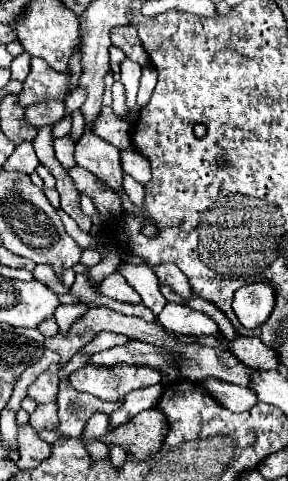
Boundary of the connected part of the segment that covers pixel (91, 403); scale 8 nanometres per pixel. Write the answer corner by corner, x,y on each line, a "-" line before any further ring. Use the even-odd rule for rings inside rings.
68,378
60,380
60,394
58,394
58,416
60,416
60,426
58,430
66,436
82,436
84,422
94,414
94,412
104,412
112,414
124,404
124,400
118,402
102,402
94,396
82,394
70,386

